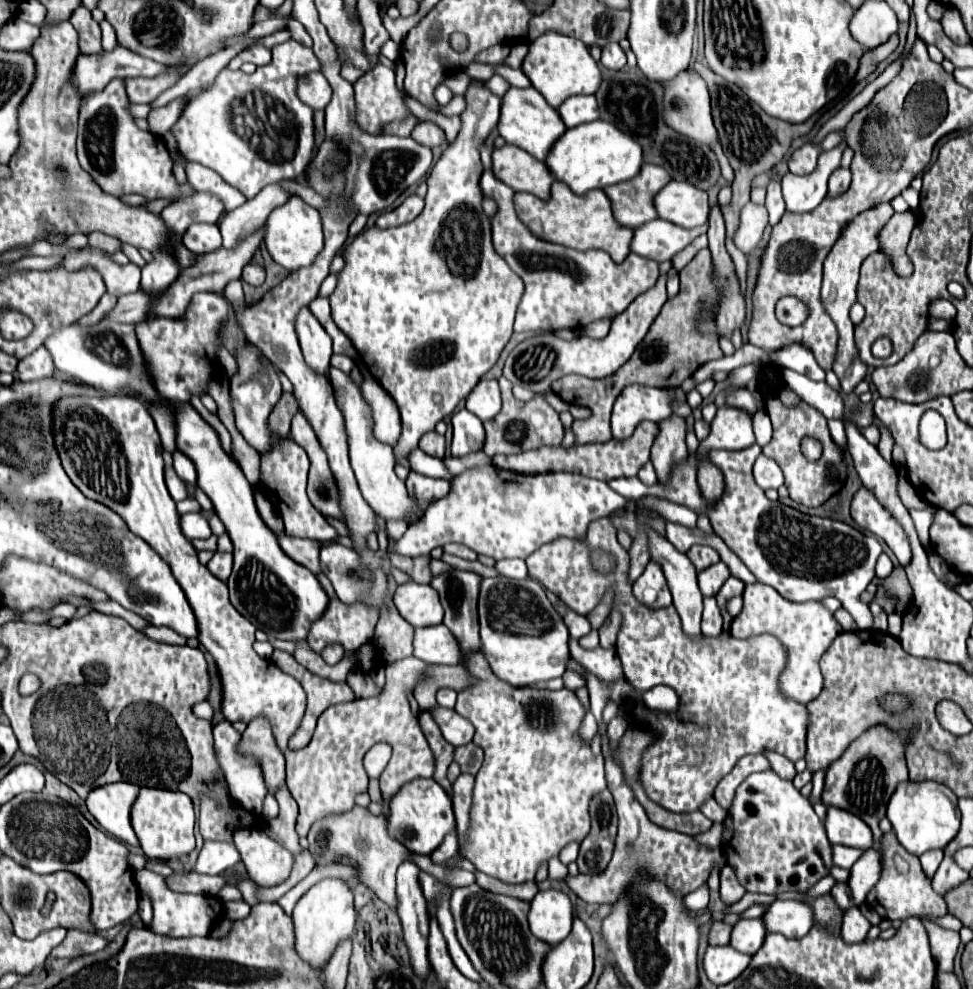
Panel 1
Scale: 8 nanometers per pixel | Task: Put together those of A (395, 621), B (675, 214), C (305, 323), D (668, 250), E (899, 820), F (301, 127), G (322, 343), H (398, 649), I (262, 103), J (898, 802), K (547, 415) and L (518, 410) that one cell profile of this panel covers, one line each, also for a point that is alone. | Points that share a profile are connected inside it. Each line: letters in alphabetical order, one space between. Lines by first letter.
A H
B
C G
D
E J
F I
K L

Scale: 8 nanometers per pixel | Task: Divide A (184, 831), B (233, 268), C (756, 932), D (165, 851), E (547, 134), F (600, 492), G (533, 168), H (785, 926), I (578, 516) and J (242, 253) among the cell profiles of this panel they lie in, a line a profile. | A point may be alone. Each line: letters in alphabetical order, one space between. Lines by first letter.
A D
B J
C
E
F I
G
H

